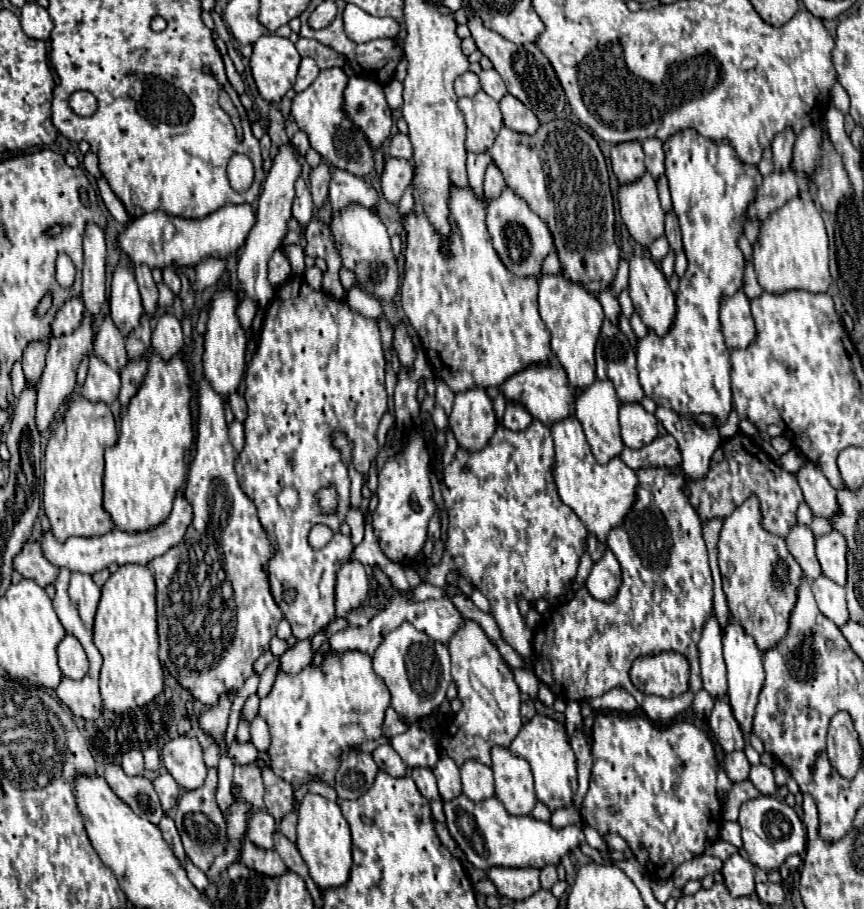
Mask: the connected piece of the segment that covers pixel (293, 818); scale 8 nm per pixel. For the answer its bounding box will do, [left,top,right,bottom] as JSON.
[280,811,298,841]

